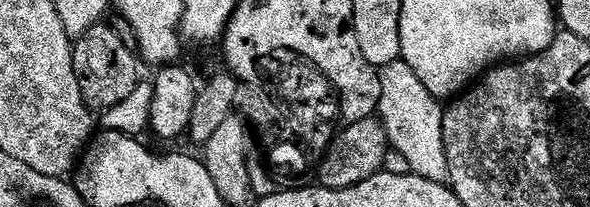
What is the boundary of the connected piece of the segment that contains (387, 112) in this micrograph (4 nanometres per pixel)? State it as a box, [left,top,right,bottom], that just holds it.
[377,60,449,183]

